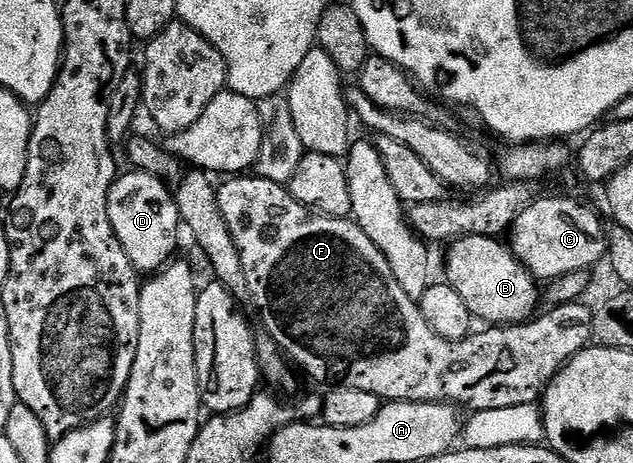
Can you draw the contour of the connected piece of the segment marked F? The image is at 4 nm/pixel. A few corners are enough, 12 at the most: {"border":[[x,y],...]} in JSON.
{"border":[[233,176],[264,331],[317,382],[540,403],[594,307],[448,342],[349,218]]}

